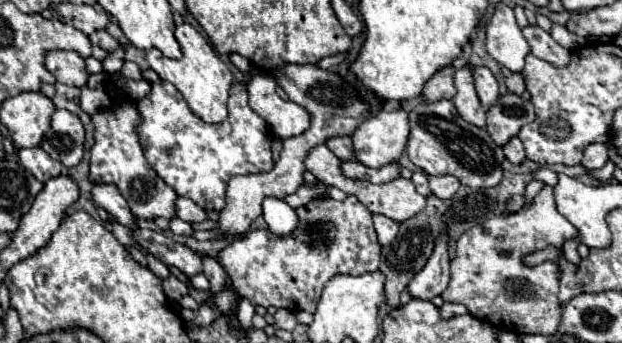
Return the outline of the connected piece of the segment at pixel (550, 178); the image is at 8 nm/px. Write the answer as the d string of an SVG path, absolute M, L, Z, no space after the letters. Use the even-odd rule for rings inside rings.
M538 168L536 172L534 172L534 180L540 180L540 182L544 182L544 184L550 184L550 186L554 186L556 182L558 182L558 176L556 176L556 172L554 170L550 170L550 168Z

